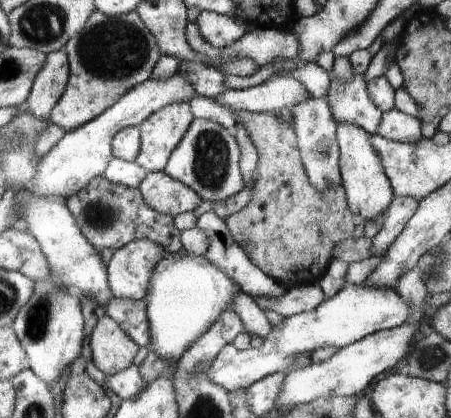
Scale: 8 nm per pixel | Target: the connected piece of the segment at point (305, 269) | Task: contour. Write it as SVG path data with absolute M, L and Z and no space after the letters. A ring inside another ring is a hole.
M235 110L233 111L237 113L236 122L245 127L245 130L248 132L251 142L253 143L253 145L255 145L255 148L257 149L259 157L259 166L257 174L258 179L256 180L254 188L252 189L251 202L242 211L231 215L226 220L226 225L229 227L233 238L237 241L237 243L241 245L241 248L246 251L246 255L250 257L252 263L256 267L259 267L259 269L261 269L267 276L270 276L272 279L275 279L278 283L283 284L287 288L292 288L294 286L305 284L305 281L320 282L328 271L330 263L334 259L334 250L336 249L336 246L342 240L348 238L359 239L366 237L366 222L361 217L358 217L356 214L353 214L351 210L349 210L346 190L343 185L336 186L328 192L320 192L316 189L315 186L312 185L308 177L308 171L305 170L304 163L302 161L298 136L294 127L291 127L289 123L285 123L283 119L279 119L279 117L277 117L277 115L274 115L273 112L271 114L261 114L256 112L249 112L248 110L246 110L245 112L237 112Z

